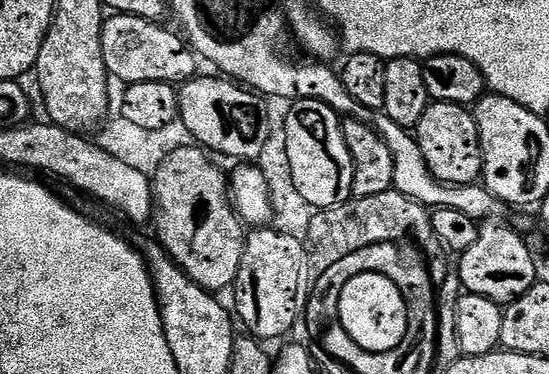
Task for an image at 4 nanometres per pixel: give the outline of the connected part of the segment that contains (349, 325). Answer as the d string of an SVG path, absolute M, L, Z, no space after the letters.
M366 272L345 283L340 292L337 321L354 343L371 353L393 351L407 337L405 299L383 274Z

